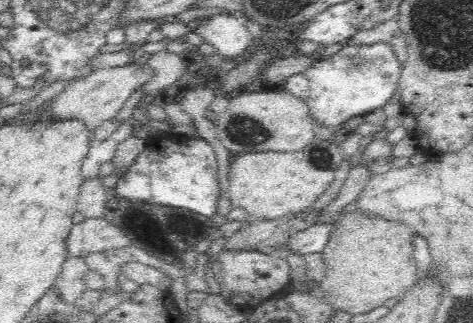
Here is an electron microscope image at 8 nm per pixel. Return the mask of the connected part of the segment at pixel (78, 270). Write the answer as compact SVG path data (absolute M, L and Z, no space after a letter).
M75 256L75 258L66 258L62 264L62 271L56 278L55 290L63 303L74 304L83 296L86 289L83 276L88 271L88 266L85 264L84 258Z

